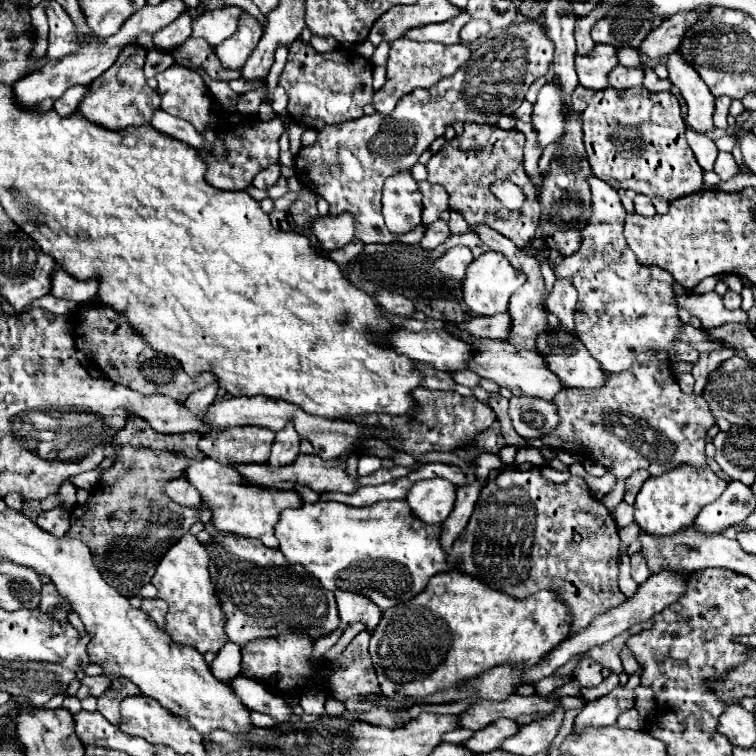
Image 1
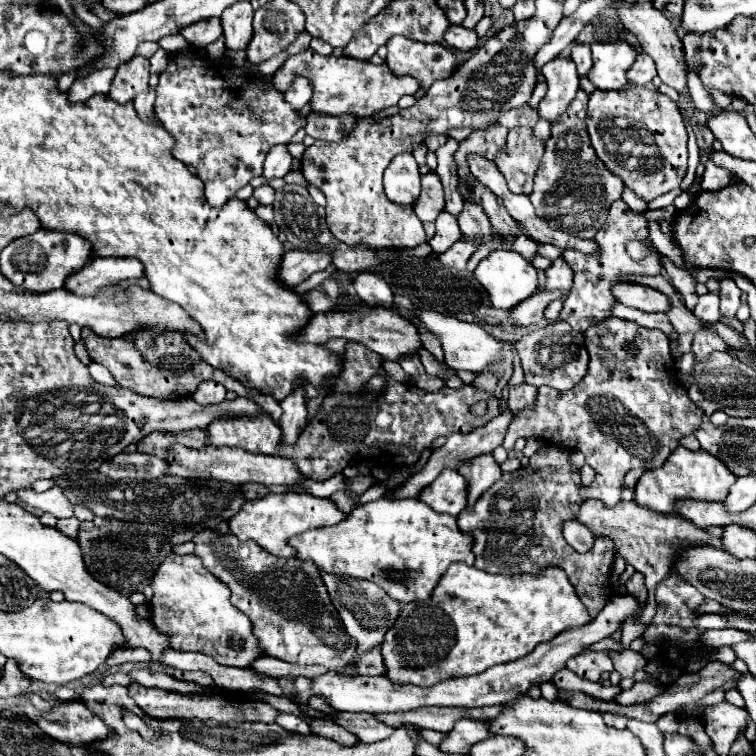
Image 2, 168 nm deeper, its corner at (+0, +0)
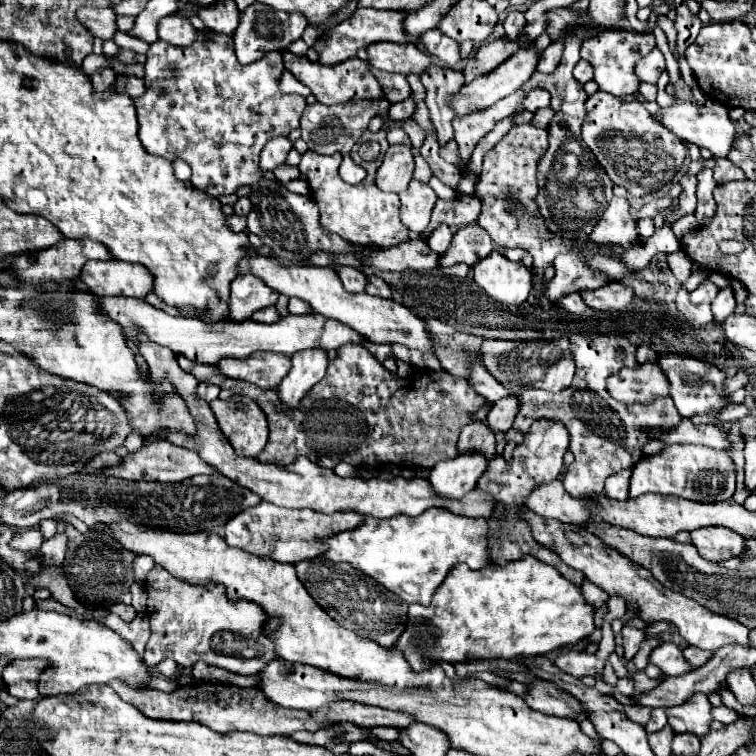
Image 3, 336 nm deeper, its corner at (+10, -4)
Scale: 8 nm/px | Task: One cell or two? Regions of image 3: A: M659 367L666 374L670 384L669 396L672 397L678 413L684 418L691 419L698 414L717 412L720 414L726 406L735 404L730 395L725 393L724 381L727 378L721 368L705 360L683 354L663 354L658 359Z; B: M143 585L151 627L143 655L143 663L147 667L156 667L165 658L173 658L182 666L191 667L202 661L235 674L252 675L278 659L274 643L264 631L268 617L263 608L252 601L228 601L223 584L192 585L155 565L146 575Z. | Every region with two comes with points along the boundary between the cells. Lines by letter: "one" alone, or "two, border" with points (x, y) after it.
A: one
B: one

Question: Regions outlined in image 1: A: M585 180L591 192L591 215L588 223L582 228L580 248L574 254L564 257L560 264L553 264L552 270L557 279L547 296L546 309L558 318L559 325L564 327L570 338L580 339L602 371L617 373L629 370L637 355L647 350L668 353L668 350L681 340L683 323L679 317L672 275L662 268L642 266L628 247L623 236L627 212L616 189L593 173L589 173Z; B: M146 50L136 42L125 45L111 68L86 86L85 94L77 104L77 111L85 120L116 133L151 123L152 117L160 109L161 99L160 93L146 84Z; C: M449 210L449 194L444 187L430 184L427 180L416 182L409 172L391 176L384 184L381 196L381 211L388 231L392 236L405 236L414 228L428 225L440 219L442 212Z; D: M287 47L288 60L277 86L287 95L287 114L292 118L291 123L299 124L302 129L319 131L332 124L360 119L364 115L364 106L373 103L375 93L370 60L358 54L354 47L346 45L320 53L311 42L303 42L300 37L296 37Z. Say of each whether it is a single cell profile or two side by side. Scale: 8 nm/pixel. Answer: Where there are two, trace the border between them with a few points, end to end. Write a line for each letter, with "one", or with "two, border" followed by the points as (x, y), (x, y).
A: two, border (557, 279), (566, 278), (576, 291), (574, 326), (577, 337)
B: one
C: two, border (417, 183), (416, 185), (422, 199), (422, 224)
D: one

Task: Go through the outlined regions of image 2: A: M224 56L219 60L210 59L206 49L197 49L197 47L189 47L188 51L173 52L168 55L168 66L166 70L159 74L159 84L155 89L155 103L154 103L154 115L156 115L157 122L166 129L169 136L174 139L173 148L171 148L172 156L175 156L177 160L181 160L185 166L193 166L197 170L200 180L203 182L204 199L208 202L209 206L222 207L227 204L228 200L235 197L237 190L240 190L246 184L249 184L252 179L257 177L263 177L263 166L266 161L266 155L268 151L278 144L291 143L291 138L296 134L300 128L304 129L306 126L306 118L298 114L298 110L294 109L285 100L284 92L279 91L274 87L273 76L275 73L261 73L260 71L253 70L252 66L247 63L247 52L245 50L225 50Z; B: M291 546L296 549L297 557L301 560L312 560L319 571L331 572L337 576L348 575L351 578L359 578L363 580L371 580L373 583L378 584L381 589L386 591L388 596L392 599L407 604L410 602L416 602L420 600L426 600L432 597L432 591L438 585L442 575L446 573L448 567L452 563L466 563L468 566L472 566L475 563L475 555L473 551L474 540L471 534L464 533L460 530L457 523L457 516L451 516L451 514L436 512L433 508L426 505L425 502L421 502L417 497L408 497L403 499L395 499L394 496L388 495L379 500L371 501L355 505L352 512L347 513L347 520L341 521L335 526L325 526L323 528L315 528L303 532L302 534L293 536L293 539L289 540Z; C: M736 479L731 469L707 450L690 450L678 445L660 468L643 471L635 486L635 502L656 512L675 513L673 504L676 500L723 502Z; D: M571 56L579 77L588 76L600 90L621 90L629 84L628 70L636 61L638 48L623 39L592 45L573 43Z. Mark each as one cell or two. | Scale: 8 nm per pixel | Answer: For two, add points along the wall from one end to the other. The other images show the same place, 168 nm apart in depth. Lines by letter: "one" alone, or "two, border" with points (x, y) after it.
A: one
B: one
C: one
D: two, border (590, 45), (592, 64), (587, 74)

